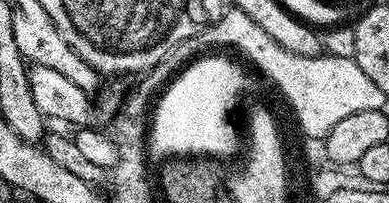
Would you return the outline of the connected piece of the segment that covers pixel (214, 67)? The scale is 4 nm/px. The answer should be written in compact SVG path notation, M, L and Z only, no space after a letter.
M203 55L186 65L164 88L164 94L159 95L161 98L153 109L145 145L145 153L151 161L166 156L230 156L237 150L238 134L229 118L250 82L238 63L218 55Z

